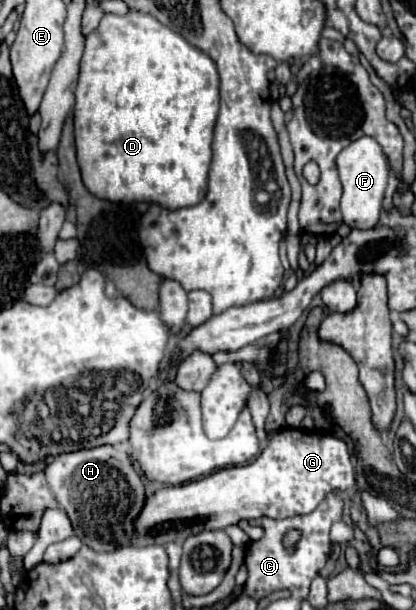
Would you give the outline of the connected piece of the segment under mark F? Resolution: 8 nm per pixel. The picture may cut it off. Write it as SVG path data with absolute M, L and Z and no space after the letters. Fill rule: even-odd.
M363 136L341 150L341 154L337 156L337 166L339 166L339 176L343 182L343 196L341 196L343 222L349 228L361 228L361 230L373 228L379 222L381 200L389 180L389 168L381 152L381 146L377 144L377 140Z

